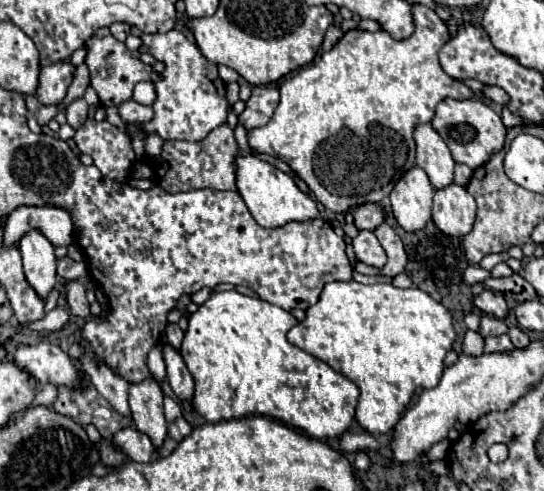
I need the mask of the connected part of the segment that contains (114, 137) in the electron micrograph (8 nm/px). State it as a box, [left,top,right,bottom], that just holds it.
[74,120,134,182]

